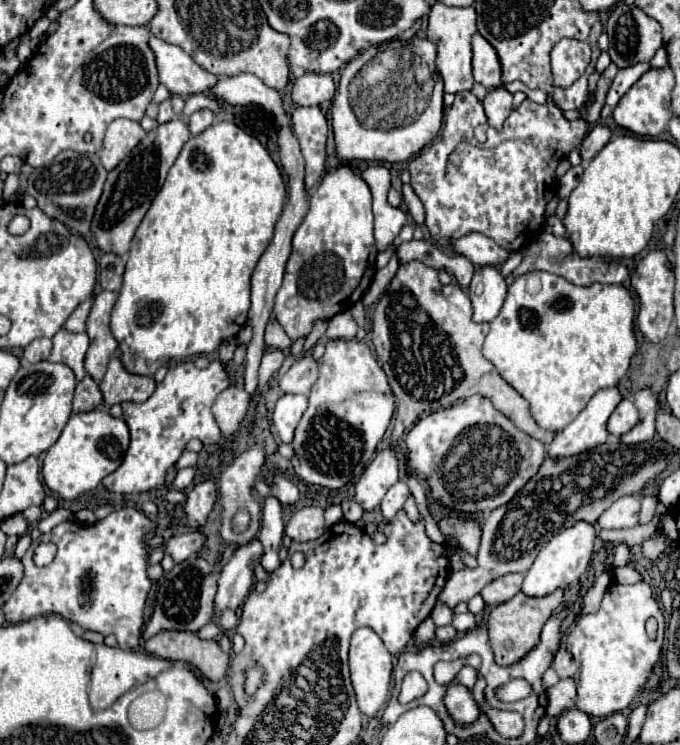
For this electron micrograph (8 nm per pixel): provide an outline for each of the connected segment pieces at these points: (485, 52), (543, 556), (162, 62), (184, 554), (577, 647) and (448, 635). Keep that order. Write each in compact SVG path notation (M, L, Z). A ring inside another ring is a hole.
M478 33L472 37L472 53L474 53L474 57L472 57L474 79L478 83L482 83L486 89L504 85L502 83L502 63L498 63L498 53Z
M574 523L572 527L560 531L556 537L550 539L550 543L538 553L536 561L532 563L530 571L524 577L522 591L530 597L542 597L548 595L560 587L570 585L572 581L578 581L580 575L586 571L590 557L594 553L594 543L596 543L596 529L592 523Z
M150 37L150 47L156 55L160 83L166 85L172 95L188 97L206 93L214 87L214 83L218 83L216 75L206 73L202 67L198 67L194 59L178 45Z
M196 529L196 531L188 531L188 533L182 533L182 535L174 535L168 545L166 545L166 553L172 555L172 559L176 563L196 555L198 551L202 551L206 543L206 535L202 529Z
M612 581L604 591L600 609L592 615L578 617L566 641L568 651L580 655L576 707L590 717L608 717L626 709L648 681L654 665L660 661L664 627L664 615L646 581L636 585L620 585ZM650 617L658 621L656 639L650 639L646 633L646 621Z
M444 625L444 627L436 627L436 639L440 643L450 643L454 641L458 635L458 631L454 629L454 625Z

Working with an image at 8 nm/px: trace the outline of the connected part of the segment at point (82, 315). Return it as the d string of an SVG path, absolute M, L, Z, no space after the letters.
M90 299L82 301L82 303L74 309L74 313L68 317L66 329L72 331L72 333L82 333L82 331L86 331L86 319L88 319L90 307L92 307L92 301L90 301Z

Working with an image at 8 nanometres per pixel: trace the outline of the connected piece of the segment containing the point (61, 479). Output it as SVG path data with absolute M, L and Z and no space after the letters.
M106 411L72 413L60 439L46 451L42 463L42 477L48 489L64 499L76 499L82 493L96 489L96 485L112 471L116 471L126 455L130 433L124 419L116 419Z

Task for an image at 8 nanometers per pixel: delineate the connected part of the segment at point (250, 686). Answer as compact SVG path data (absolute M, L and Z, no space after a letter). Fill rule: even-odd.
M258 663L256 665L252 665L250 669L246 669L244 671L244 675L246 675L246 681L244 681L244 689L246 689L246 695L252 699L254 697L254 693L258 691L258 687L262 685L262 669L258 669Z

